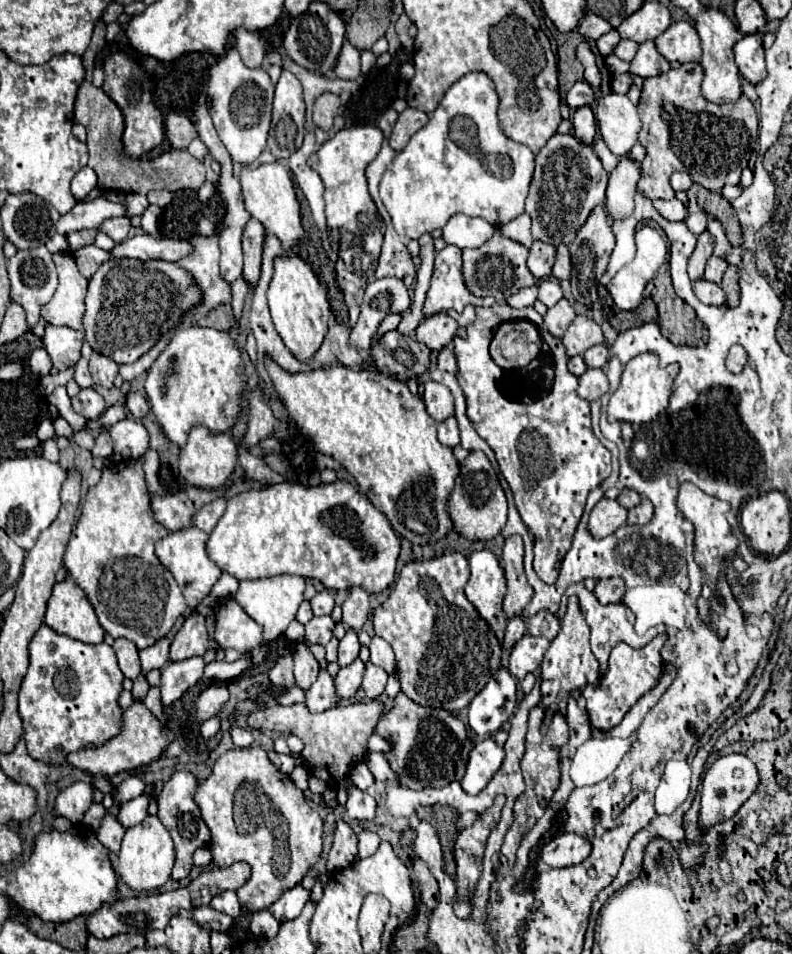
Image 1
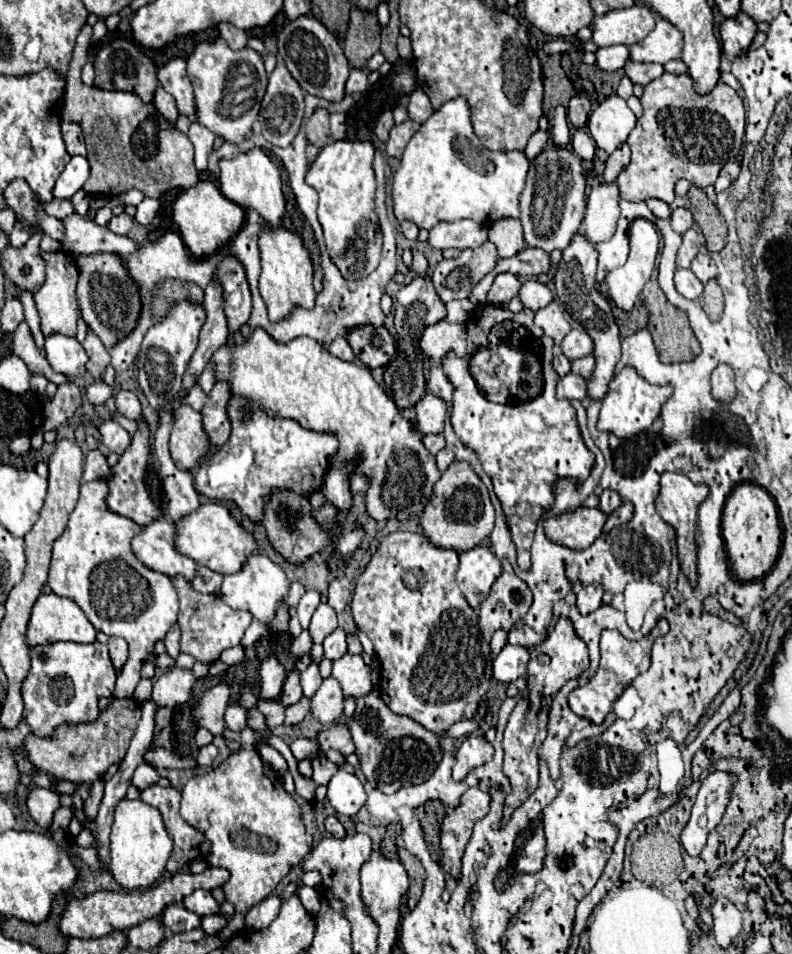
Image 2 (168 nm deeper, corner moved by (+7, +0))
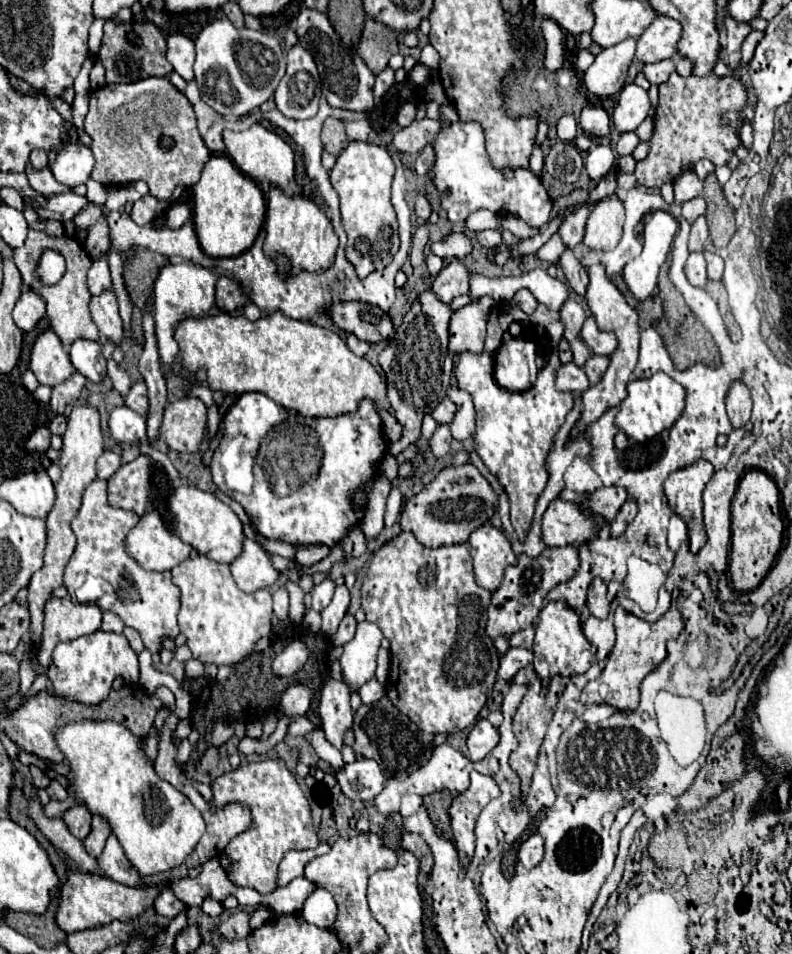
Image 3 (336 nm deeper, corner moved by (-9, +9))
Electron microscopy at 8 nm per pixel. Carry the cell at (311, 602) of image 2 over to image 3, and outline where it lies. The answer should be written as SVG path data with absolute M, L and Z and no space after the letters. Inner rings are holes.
M324 580L318 586L314 586L314 590L312 590L312 610L322 612L330 604L334 588L336 588L336 584L332 580Z

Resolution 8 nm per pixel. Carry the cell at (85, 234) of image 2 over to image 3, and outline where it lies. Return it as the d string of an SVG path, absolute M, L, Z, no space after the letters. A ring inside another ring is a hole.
M68 192L48 198L46 208L38 210L38 214L50 220L72 220L76 214L80 214L80 210L84 210L84 206L88 206L88 198Z

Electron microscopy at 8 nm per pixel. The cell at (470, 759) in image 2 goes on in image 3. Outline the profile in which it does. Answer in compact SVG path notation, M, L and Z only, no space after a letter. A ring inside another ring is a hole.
M478 720L468 736L468 750L470 760L480 762L496 744L500 742L498 730L488 720Z

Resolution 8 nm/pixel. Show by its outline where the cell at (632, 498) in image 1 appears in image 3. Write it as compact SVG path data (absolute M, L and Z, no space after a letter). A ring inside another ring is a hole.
M610 486L610 488L598 488L592 498L586 502L586 506L606 518L606 522L612 522L620 506L626 502L628 494L622 486Z

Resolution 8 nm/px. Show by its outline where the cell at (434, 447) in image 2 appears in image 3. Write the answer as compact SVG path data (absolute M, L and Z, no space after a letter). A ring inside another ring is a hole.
M442 424L436 428L432 440L430 440L430 450L436 458L442 458L450 452L450 442L452 442L452 432L450 432L450 426Z

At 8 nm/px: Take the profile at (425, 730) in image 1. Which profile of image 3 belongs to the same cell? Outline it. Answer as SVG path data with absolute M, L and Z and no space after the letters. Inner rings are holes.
M386 694L372 704L364 704L354 714L352 730L354 730L354 736L356 736L356 742L352 746L354 752L358 756L364 756L364 758L374 758L378 764L382 764L382 772L388 778L408 778L408 774L416 772L424 762L428 762L428 758L432 756L432 750L434 750L434 734L424 734L414 722L408 722L408 718L404 718L404 714L400 714L392 706L392 700Z

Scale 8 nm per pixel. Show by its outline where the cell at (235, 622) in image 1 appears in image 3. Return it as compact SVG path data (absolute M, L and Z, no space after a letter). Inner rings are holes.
M196 556L188 558L176 568L172 568L172 580L182 592L182 606L178 612L178 626L180 632L188 638L188 648L192 650L192 656L198 658L200 662L208 664L236 664L240 662L246 654L252 652L254 642L260 640L262 636L268 636L272 632L272 596L268 590L258 590L256 594L244 594L234 582L232 574L228 570L228 564L214 562L206 556Z

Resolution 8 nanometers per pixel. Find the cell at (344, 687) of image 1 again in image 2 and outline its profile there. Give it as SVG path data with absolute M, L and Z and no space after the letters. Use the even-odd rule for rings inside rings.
M328 677L322 681L320 689L312 695L312 717L322 725L332 725L342 717L344 693L336 679Z

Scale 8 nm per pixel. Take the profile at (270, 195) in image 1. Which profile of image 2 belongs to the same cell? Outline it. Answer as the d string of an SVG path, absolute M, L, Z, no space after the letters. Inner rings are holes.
M254 147L246 153L234 155L232 159L220 159L220 191L234 203L244 209L254 209L264 217L264 223L280 223L284 215L284 195L282 195L282 179L278 167L270 161L270 157Z

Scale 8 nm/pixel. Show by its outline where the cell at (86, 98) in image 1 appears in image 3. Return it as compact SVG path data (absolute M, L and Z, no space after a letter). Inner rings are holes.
M146 78L130 84L106 84L90 94L90 106L84 120L84 130L92 138L92 152L96 156L96 168L92 170L92 180L102 182L104 186L118 186L126 182L144 180L158 200L168 200L176 186L194 186L200 180L204 164L210 160L210 150L206 148L198 126L194 110L188 98L178 92L168 78ZM160 136L172 136L174 146L164 150L158 146Z

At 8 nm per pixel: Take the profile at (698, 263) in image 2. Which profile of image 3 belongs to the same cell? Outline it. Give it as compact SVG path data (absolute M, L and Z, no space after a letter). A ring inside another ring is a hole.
M704 252L704 258L708 262L708 278L720 280L722 274L724 274L724 260L714 252Z

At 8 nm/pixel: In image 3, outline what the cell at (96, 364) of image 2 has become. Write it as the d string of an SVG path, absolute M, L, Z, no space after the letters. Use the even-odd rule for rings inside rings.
M106 290L102 296L94 296L90 302L92 318L100 332L100 342L122 342L122 320L118 314L118 300L114 296L114 290Z

